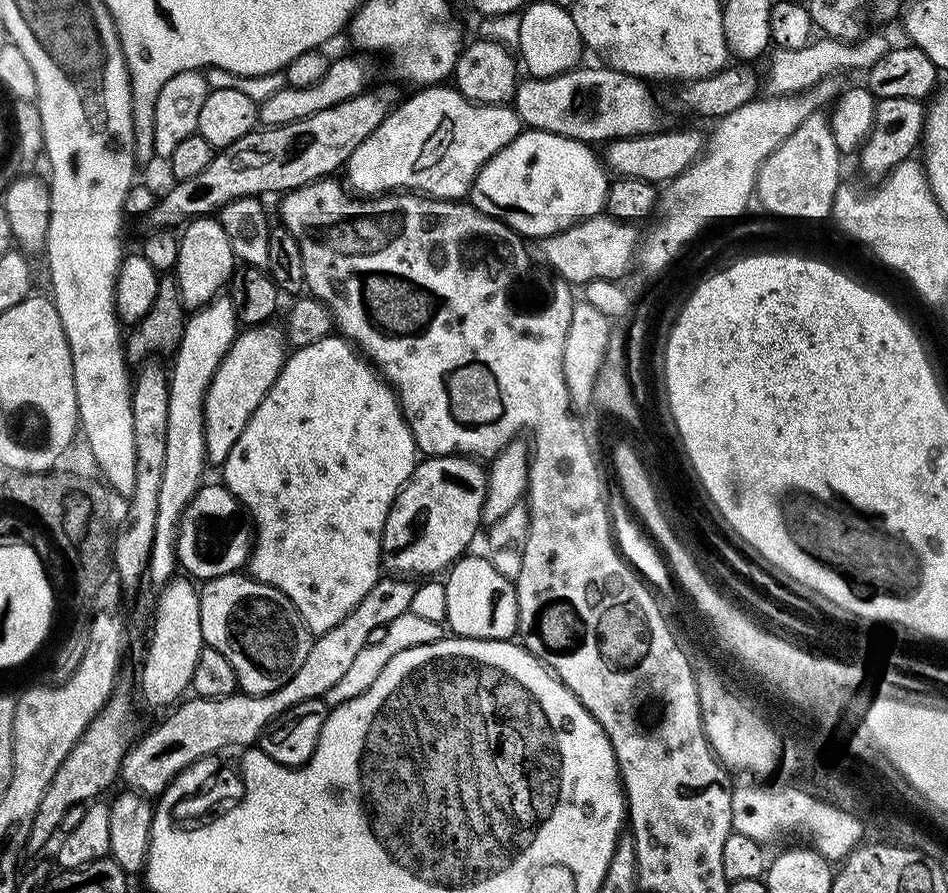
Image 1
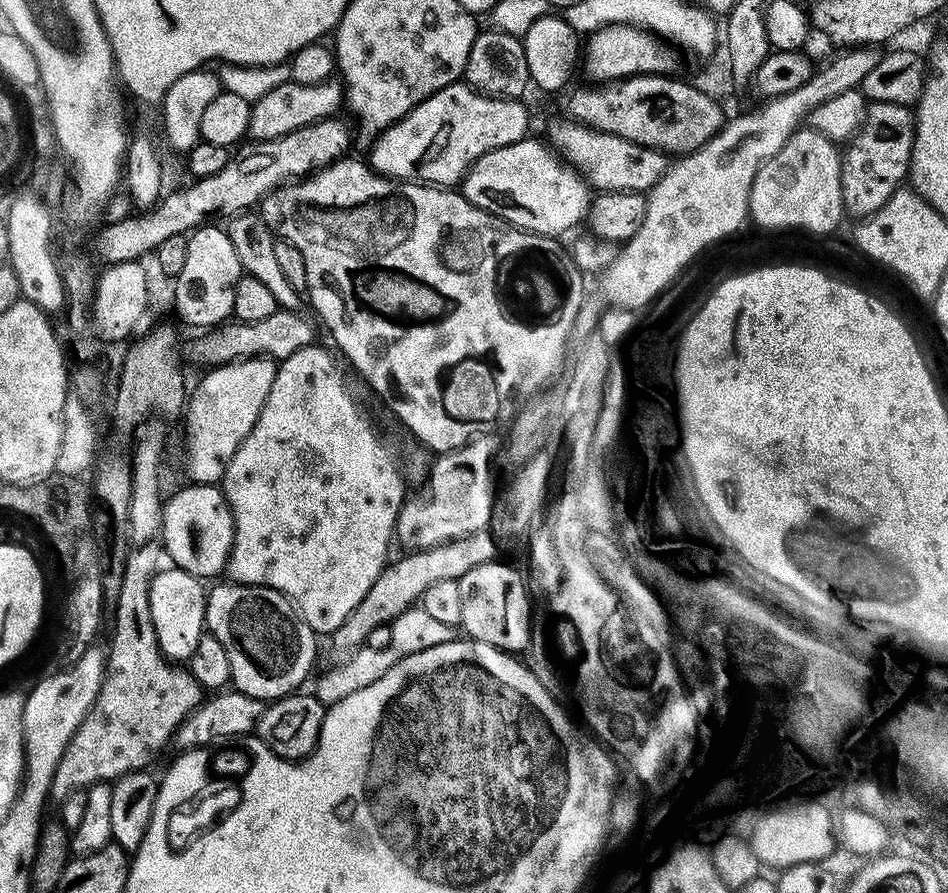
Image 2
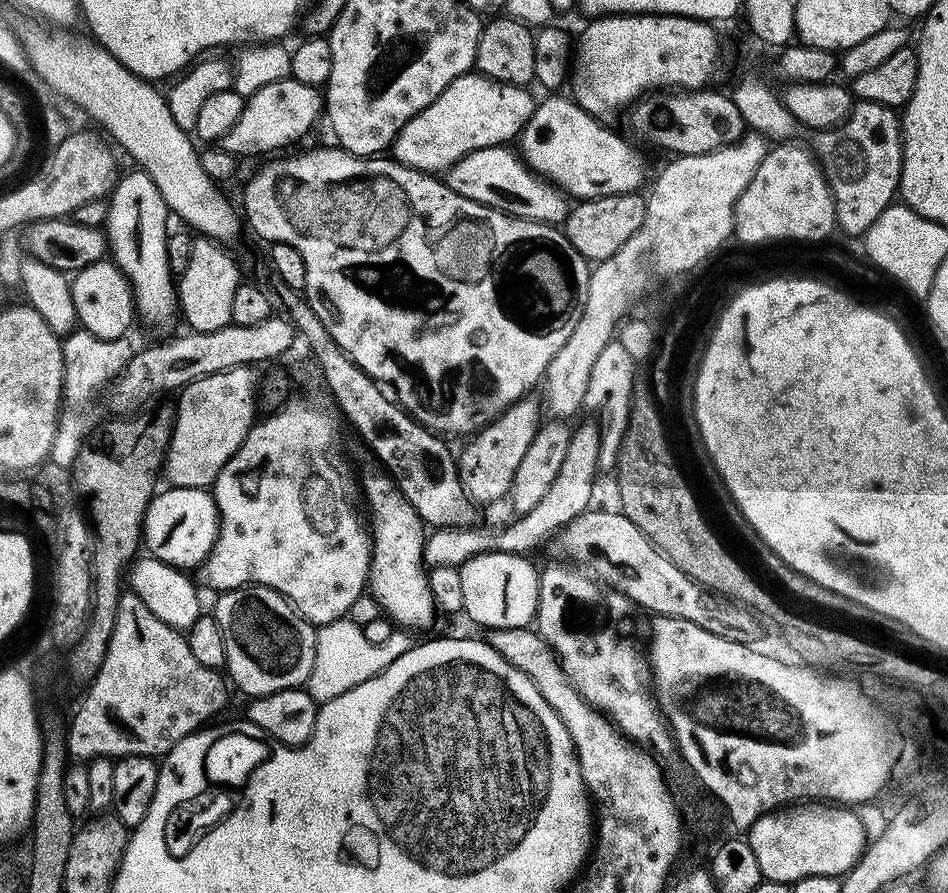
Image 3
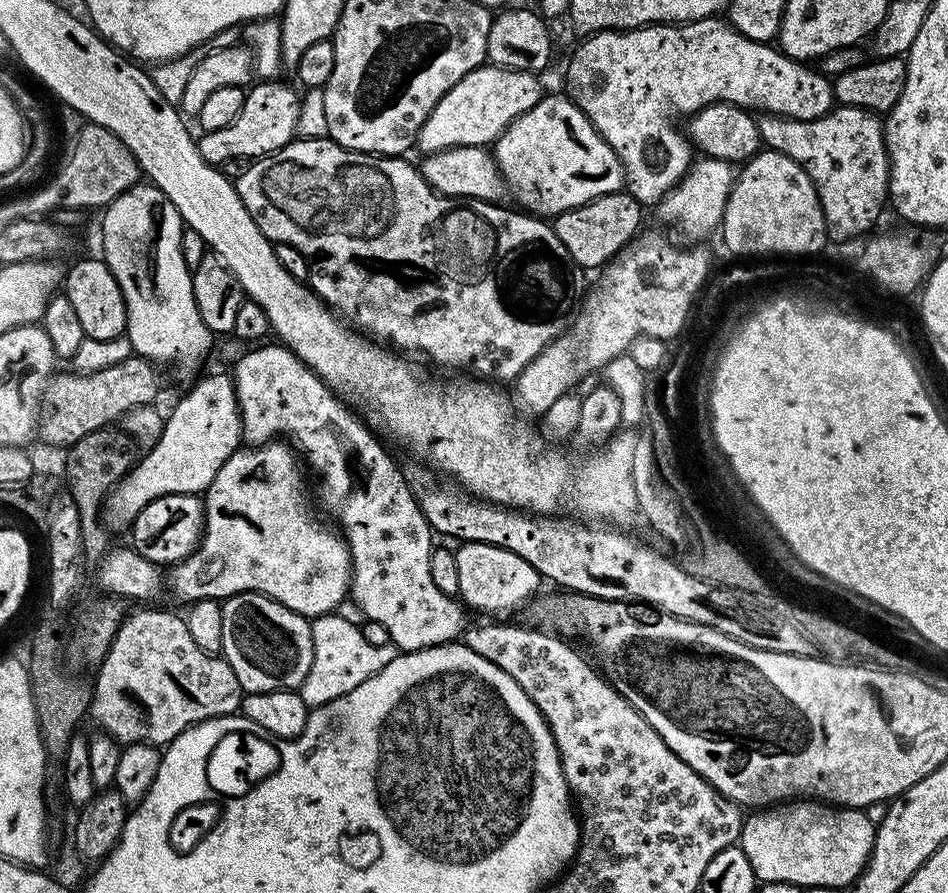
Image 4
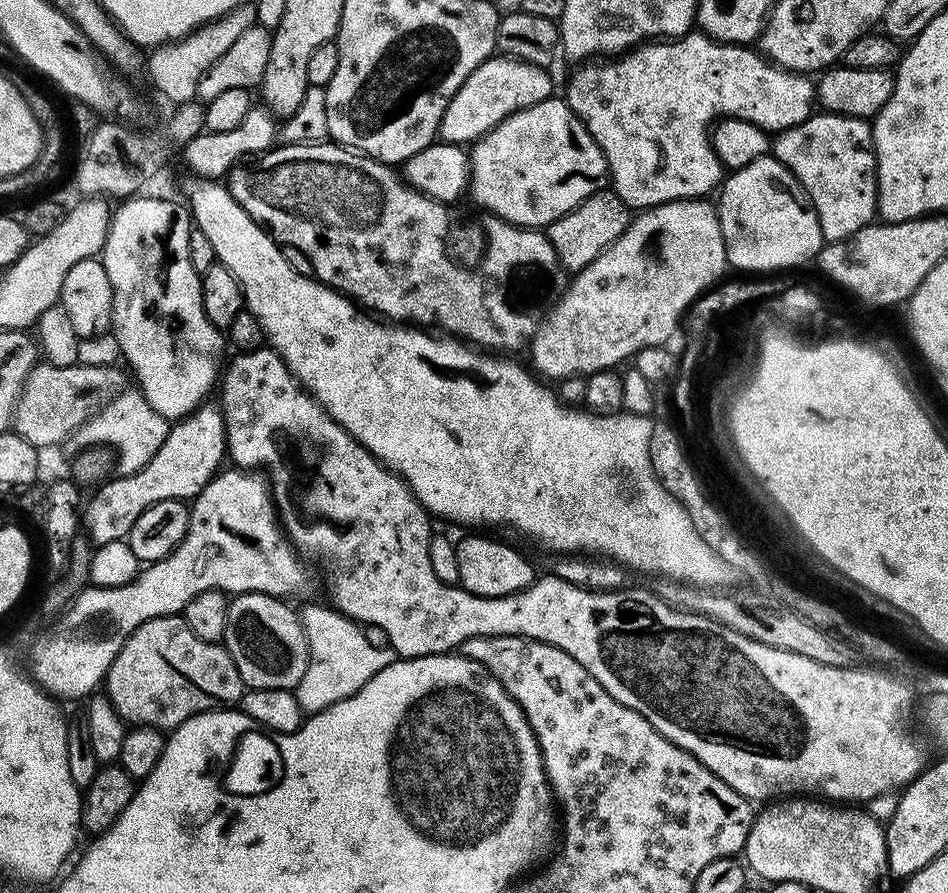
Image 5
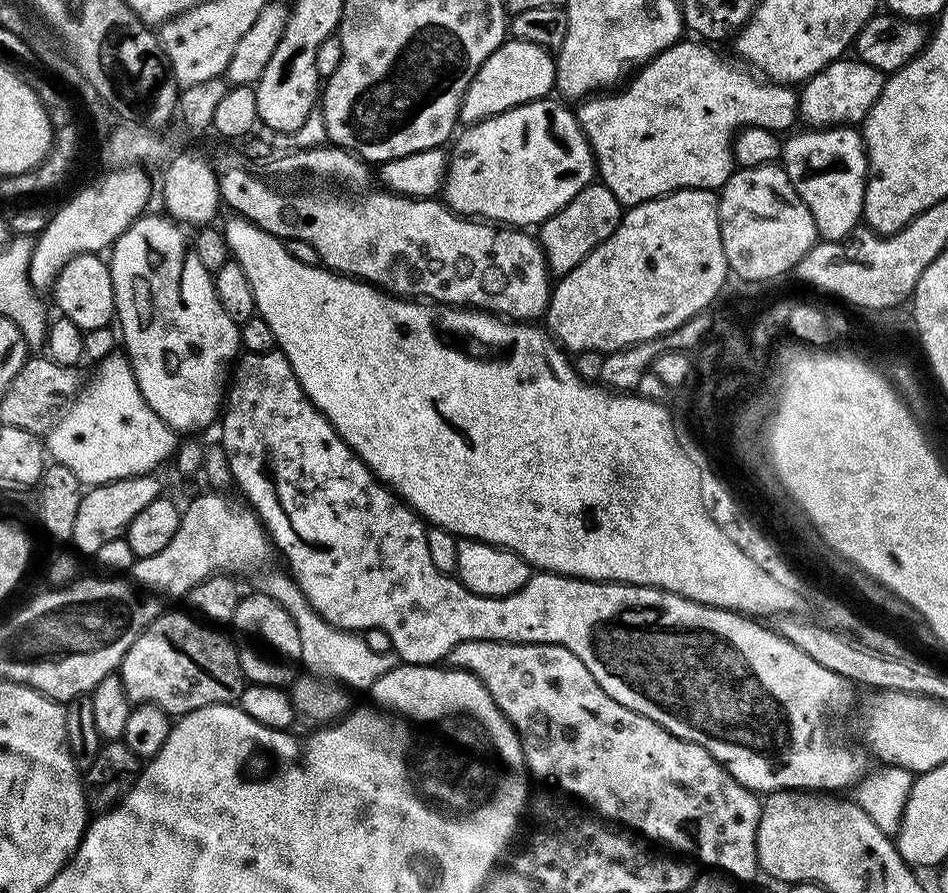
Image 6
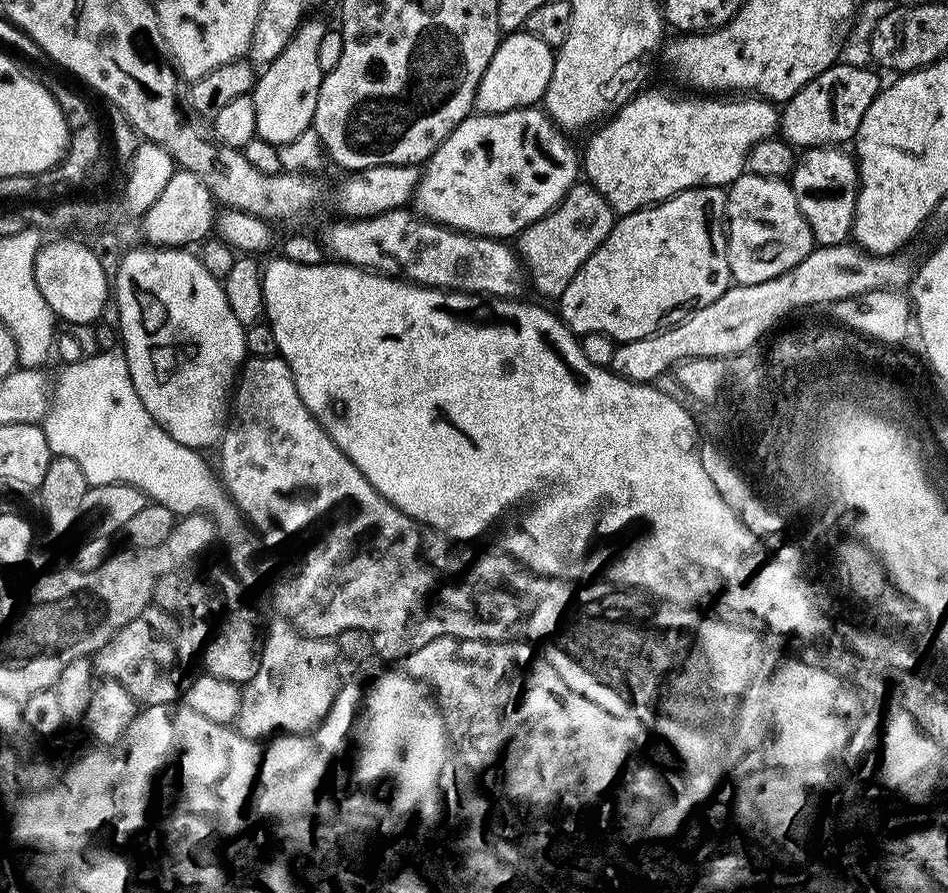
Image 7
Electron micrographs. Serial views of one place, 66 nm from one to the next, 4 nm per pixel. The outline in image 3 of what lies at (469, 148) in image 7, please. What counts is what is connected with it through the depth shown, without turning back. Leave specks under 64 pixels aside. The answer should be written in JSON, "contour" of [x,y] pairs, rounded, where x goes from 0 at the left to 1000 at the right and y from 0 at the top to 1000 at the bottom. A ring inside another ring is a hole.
{"contour":[[[582,105],[579,112],[570,112],[565,118],[559,137],[549,148],[546,153],[547,174],[554,184],[565,194],[573,197],[579,206],[585,207],[600,221],[609,225],[626,224],[628,219],[642,219],[643,217],[660,217],[670,215],[679,202],[679,179],[669,162],[657,157],[650,148],[640,143],[640,138],[634,137],[618,123],[608,118],[608,113],[598,106]]]}

